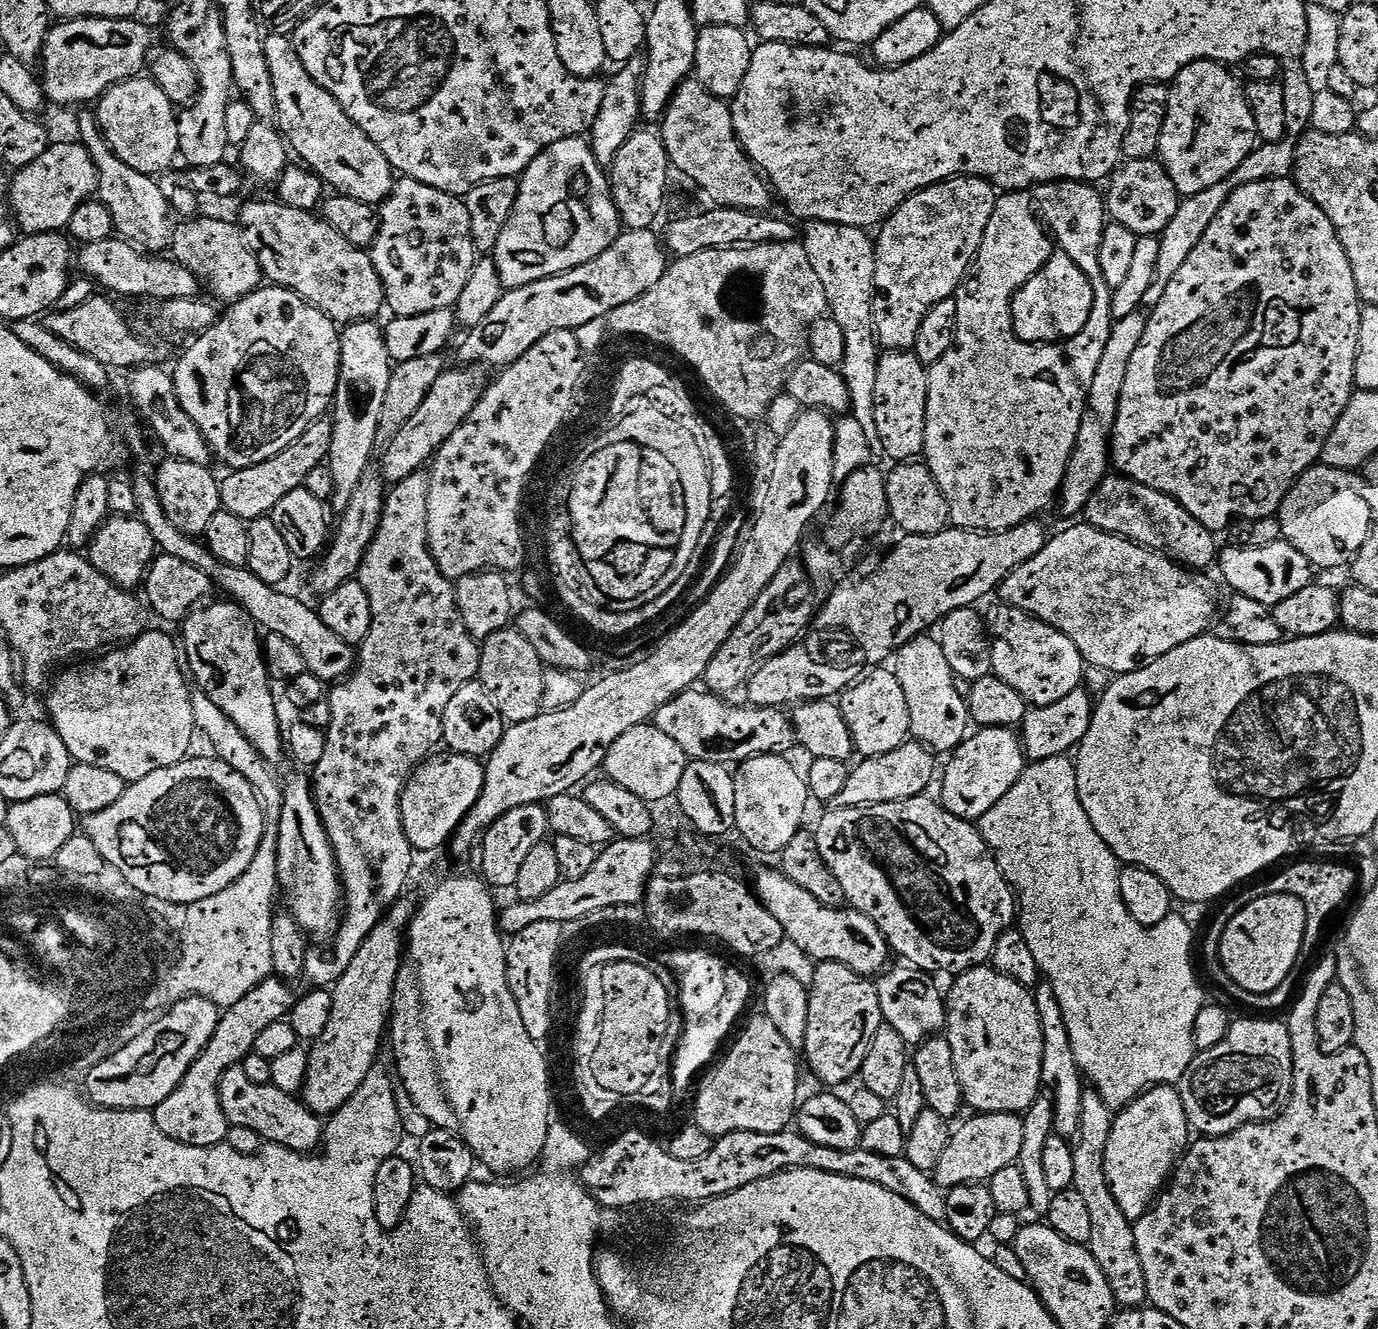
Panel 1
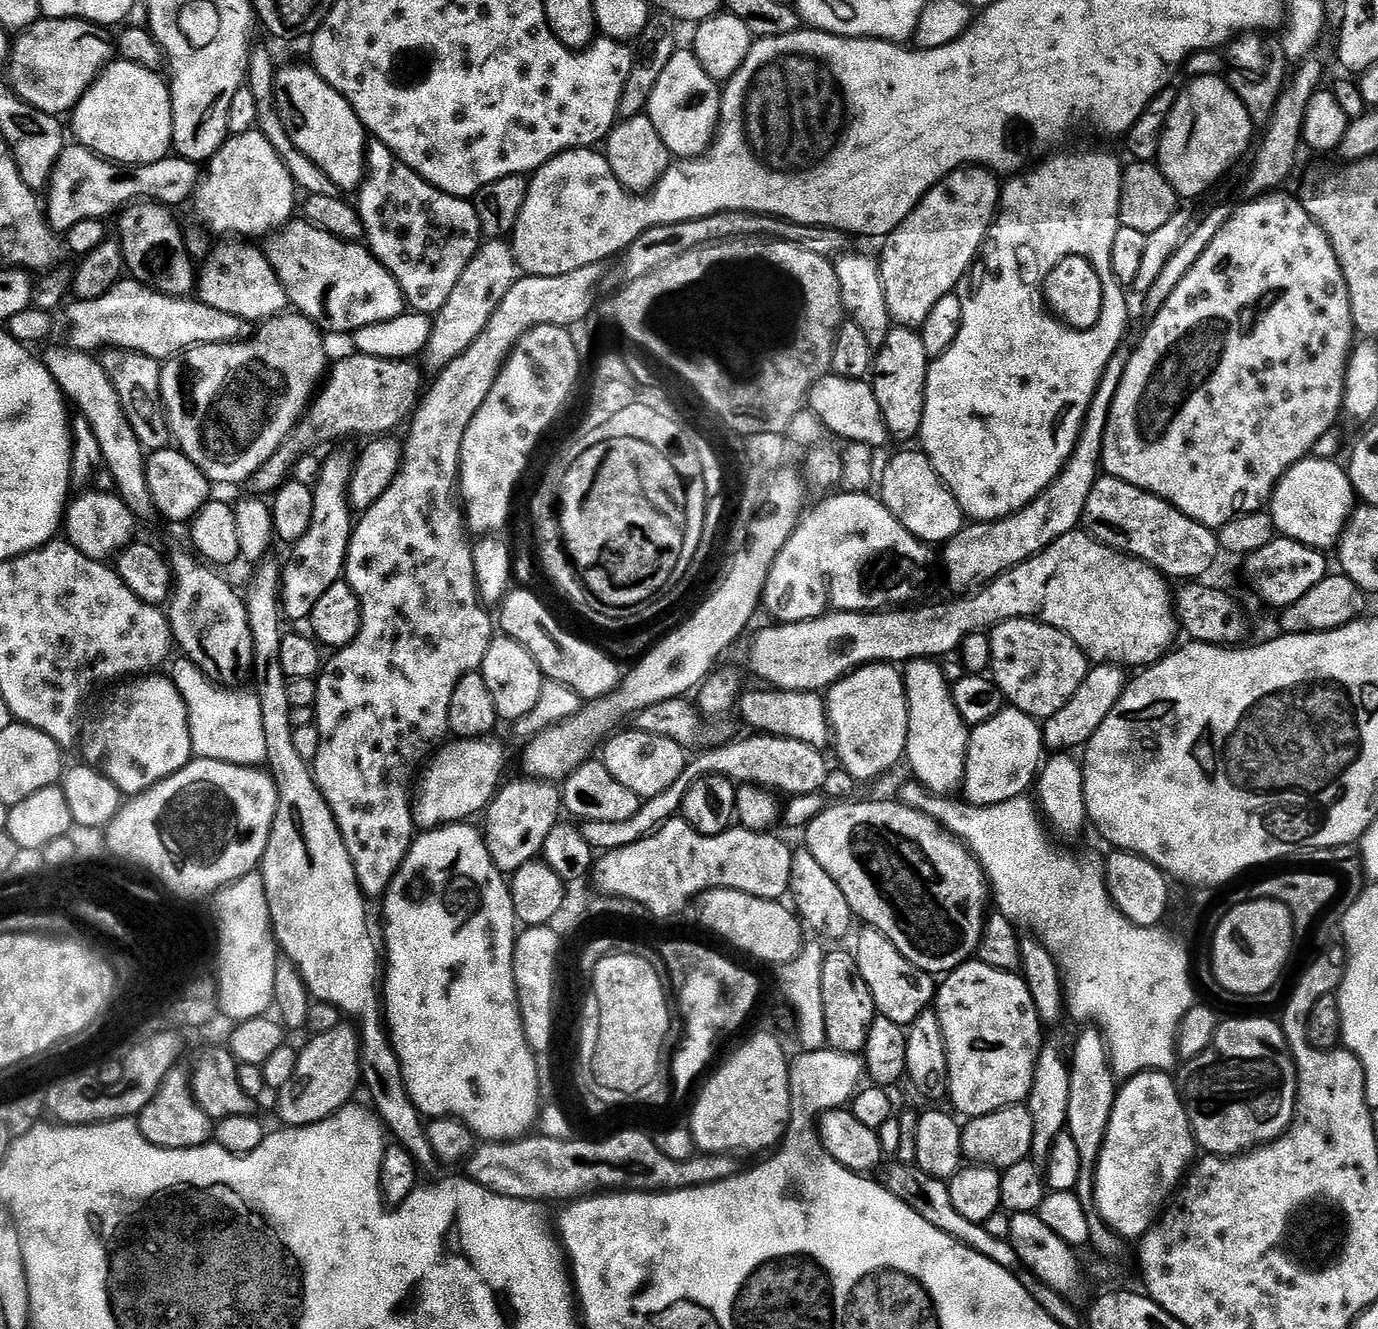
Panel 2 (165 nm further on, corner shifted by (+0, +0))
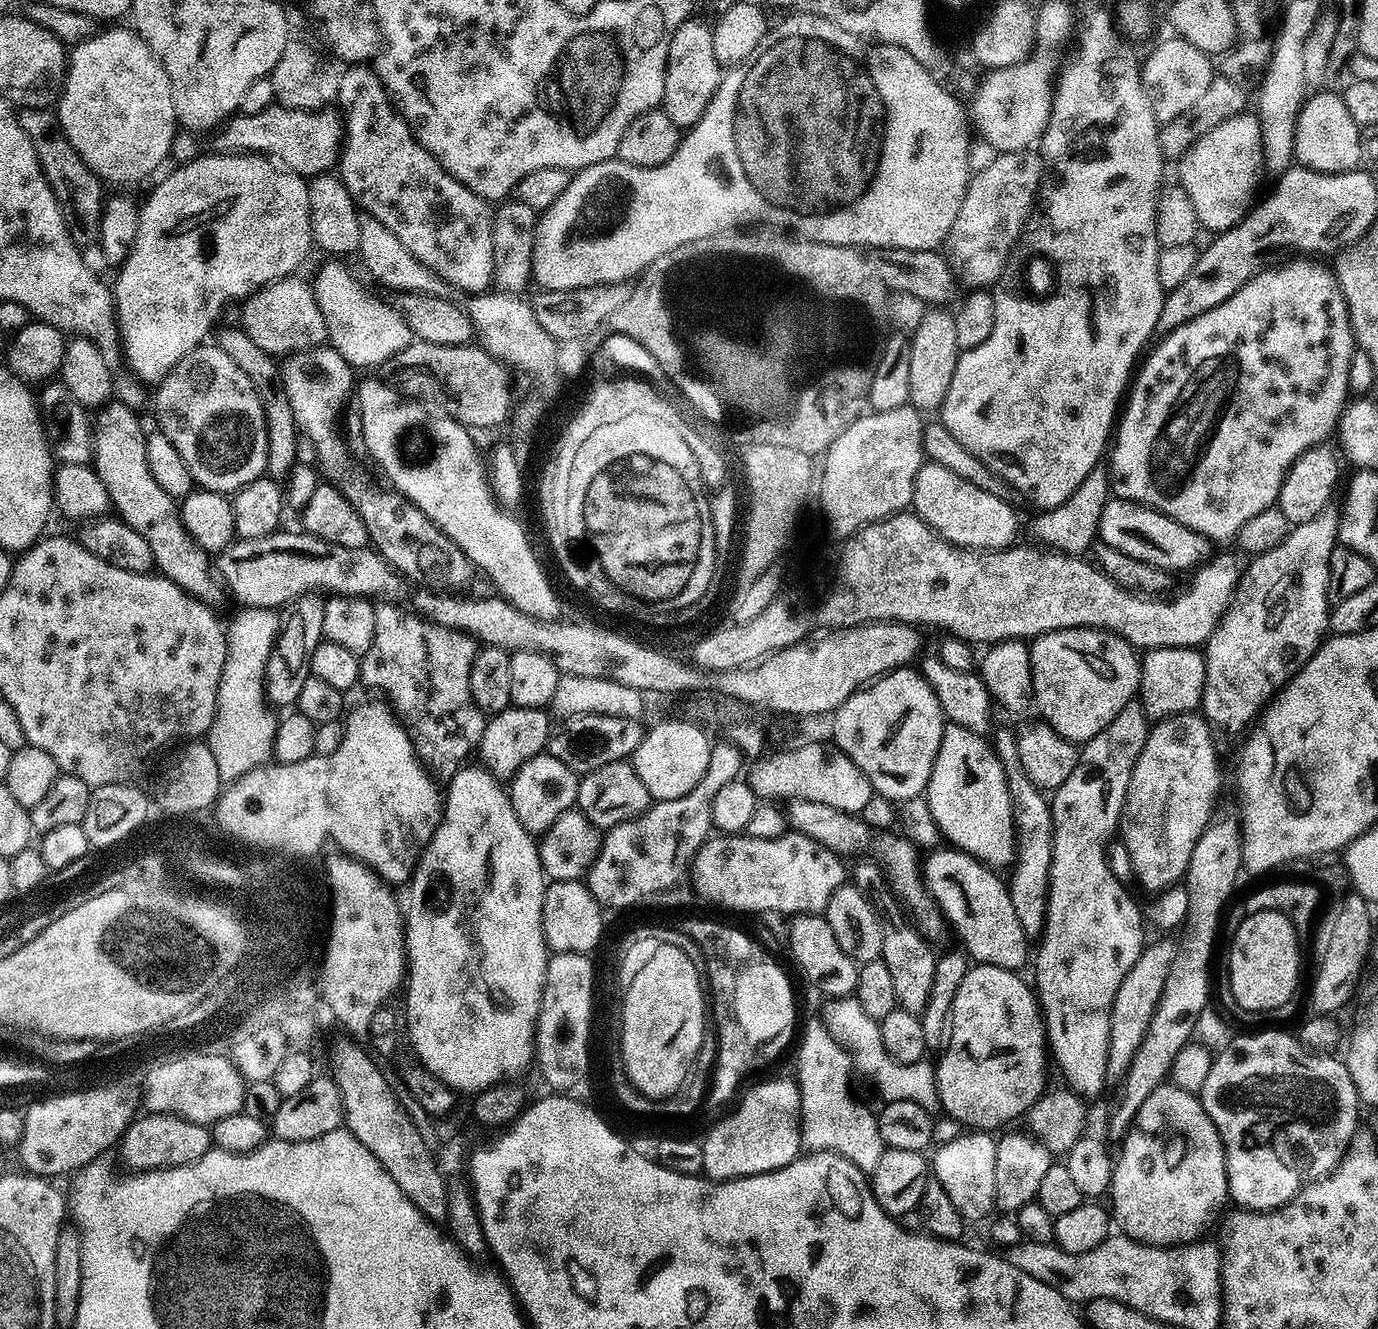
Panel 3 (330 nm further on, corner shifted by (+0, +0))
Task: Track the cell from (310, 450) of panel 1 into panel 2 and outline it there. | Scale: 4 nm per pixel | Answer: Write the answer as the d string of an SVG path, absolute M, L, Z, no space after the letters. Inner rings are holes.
M351 355L331 365L318 395L307 409L308 432L297 431L285 440L284 445L252 475L250 487L253 493L275 493L289 479L296 459L311 449L308 447L312 440L320 440L323 436L328 440L336 440L339 436L375 438L392 434L400 423L403 425L416 411L422 399L422 387L420 372L412 365L415 363L411 359L383 360L377 356Z

